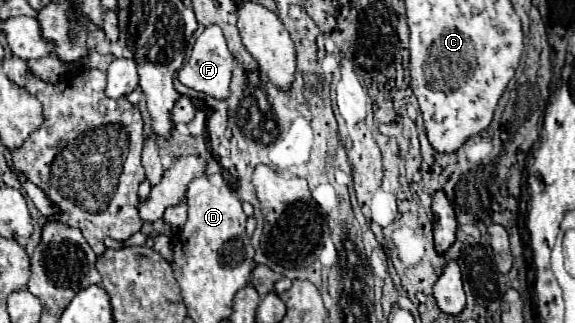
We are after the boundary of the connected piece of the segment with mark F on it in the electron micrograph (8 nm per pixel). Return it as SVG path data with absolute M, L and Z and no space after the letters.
M212 25L212 27L206 27L204 33L196 39L192 55L184 63L184 67L178 71L178 77L186 87L192 87L192 89L202 91L206 95L212 95L216 99L224 99L224 97L230 95L228 85L230 85L230 79L232 79L232 67L234 67L234 57L226 47L222 29L218 25Z

